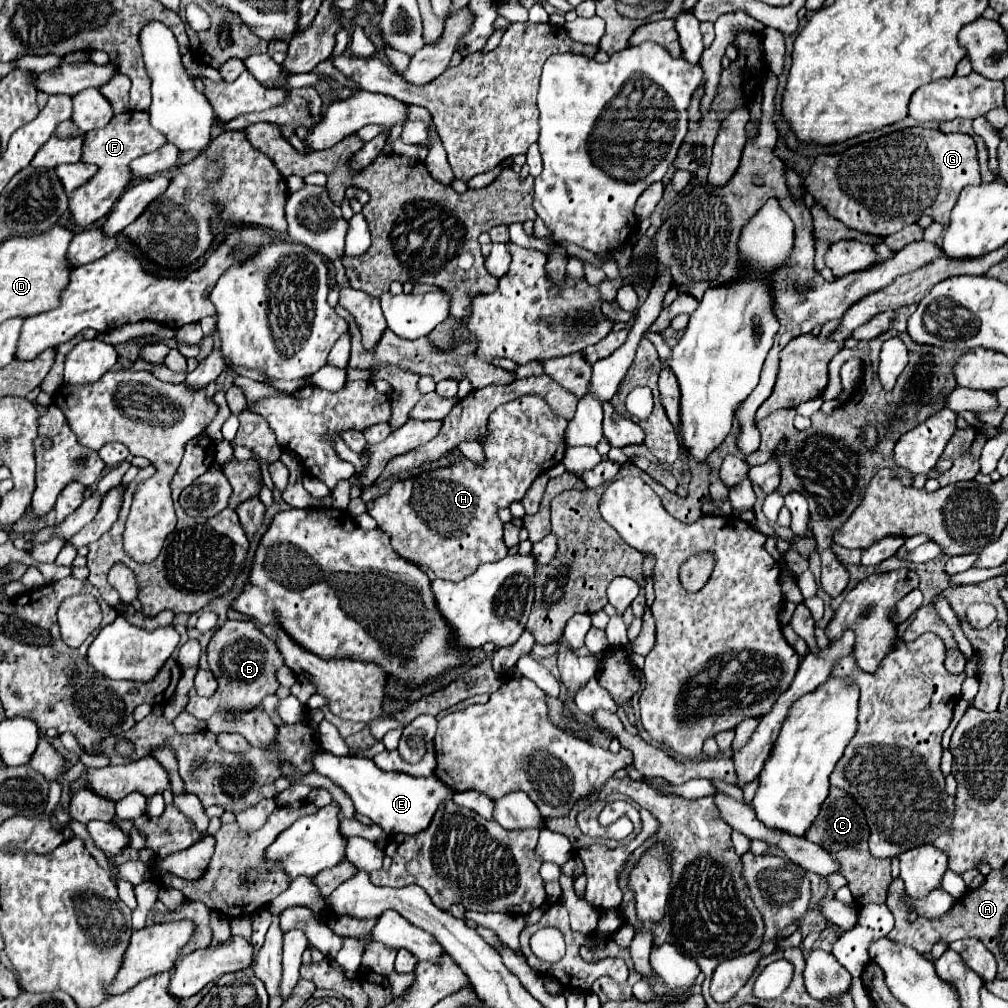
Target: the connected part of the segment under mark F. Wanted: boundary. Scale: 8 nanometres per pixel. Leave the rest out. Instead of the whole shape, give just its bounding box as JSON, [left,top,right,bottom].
[70,111,166,227]

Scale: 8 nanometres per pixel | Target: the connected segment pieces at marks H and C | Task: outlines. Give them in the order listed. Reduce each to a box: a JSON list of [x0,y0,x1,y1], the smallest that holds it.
[[370,395,566,581],[804,787,892,903]]

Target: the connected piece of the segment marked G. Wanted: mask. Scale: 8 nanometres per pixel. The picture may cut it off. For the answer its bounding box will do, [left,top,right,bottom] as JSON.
[804,127,980,235]

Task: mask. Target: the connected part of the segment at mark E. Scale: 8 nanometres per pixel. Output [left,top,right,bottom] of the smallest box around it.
[310,751,454,835]

